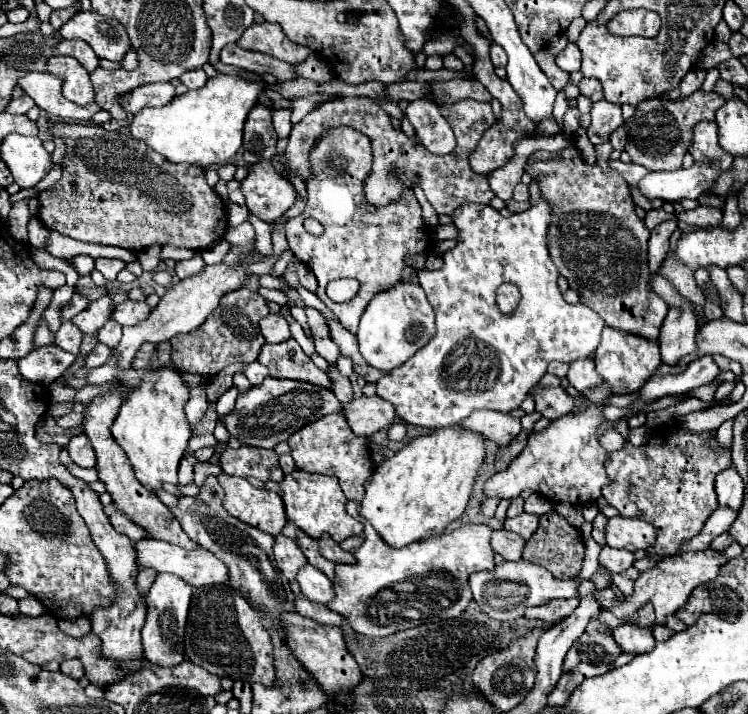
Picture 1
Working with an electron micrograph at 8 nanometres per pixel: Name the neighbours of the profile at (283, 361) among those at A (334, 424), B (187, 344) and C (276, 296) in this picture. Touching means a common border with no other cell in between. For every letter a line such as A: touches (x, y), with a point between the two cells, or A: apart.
A: apart
B: touches (259, 351)
C: apart

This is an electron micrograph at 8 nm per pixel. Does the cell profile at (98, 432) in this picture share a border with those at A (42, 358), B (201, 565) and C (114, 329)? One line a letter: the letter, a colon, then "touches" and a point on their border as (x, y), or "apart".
A: apart
B: touches (175, 545)
C: apart

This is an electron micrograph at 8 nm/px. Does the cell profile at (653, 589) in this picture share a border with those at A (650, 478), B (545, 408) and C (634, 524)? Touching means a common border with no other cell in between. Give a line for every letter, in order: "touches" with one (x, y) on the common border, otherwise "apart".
A: touches (669, 556)
B: apart
C: apart

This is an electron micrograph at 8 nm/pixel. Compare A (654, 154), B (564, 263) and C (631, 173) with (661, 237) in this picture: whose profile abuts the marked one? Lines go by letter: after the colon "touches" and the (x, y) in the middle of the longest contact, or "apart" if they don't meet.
A: apart
B: touches (646, 254)
C: apart

